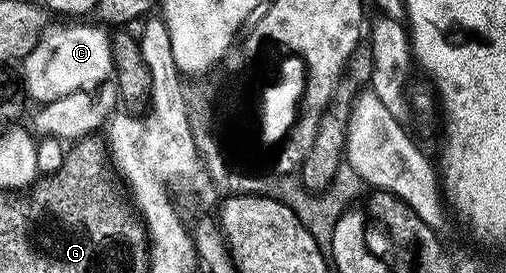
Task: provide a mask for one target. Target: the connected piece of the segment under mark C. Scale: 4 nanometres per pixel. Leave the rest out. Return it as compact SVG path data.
M91 25L62 29L52 26L45 31L39 48L30 58L34 66L26 72L28 92L39 105L45 106L78 92L96 93L103 83L113 79L116 71L111 33Z

